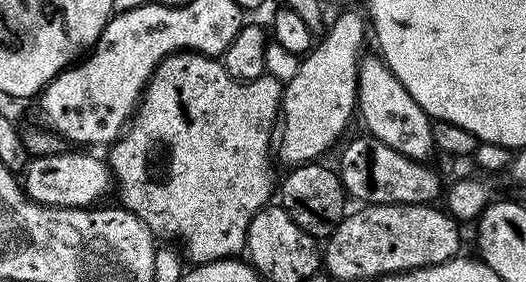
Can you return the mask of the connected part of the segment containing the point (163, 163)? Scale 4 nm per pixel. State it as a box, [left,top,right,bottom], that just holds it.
[107,52,283,265]

